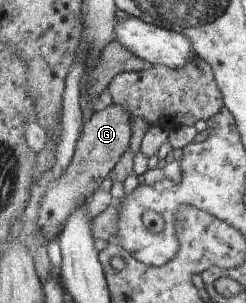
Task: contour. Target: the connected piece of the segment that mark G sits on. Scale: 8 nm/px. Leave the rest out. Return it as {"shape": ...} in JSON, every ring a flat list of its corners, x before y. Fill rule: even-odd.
{"shape":[[110,104,107,107,98,106,92,115,85,119,82,129,82,137,76,147,76,159,66,171,66,177,62,177,54,187,50,187,48,195,42,201,40,211,40,229,42,237,46,241,52,241,54,237,61,235,69,217,84,203,90,201,96,189,104,187,110,180,110,175,121,161,121,157,130,149,132,139,132,125,130,125,131,113,121,105]]}

